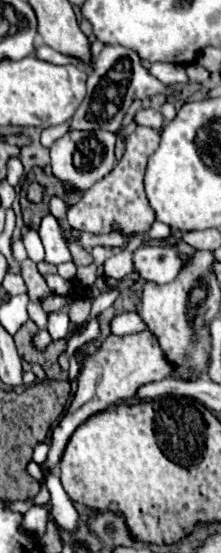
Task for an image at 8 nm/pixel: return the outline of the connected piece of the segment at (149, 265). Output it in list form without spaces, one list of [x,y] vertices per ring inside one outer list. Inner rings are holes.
[[[154,245],[144,247],[144,279],[146,281],[152,281],[156,285],[170,283],[182,271],[184,263],[186,263],[186,257],[178,251],[174,261],[174,249],[154,247]]]

